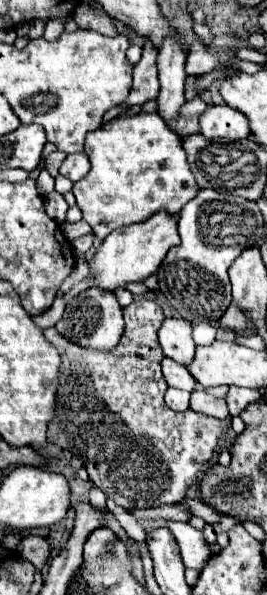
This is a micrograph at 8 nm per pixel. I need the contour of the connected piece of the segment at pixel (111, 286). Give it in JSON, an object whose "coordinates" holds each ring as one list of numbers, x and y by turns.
{"coordinates":[[158,212,156,216,148,218,146,222,130,224,126,228,118,228,112,234,108,234,88,262,90,288,114,292,116,288,120,288,124,284,142,282,148,276,152,276,158,270,158,266,162,264,166,252,180,242,176,222,178,222,176,216,168,216,166,212]]}

